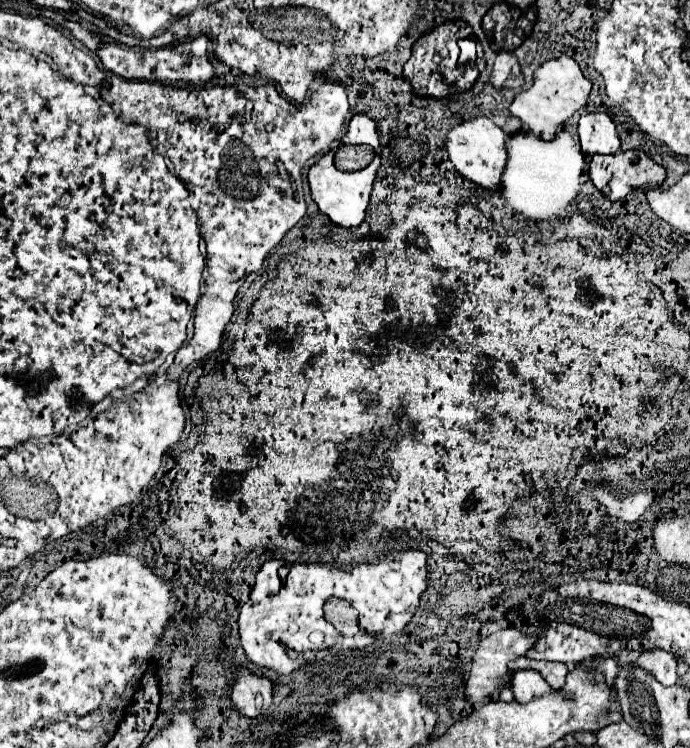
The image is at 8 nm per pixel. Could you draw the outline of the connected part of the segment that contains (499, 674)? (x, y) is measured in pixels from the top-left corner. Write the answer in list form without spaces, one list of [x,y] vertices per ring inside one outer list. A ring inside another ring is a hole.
[[[507,628],[507,630],[500,630],[491,634],[489,638],[485,638],[475,652],[473,658],[473,668],[467,680],[467,700],[471,704],[479,704],[487,698],[491,698],[493,694],[497,694],[501,688],[509,688],[511,684],[511,672],[507,670],[507,662],[515,660],[519,656],[525,656],[525,652],[531,648],[531,644],[537,640],[537,636],[527,636],[515,628]],[[489,646],[489,648],[485,648]]]

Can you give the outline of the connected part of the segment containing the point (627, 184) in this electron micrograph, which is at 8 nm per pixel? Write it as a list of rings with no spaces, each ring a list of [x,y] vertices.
[[[641,150],[593,156],[589,174],[593,184],[613,202],[625,198],[635,188],[659,186],[665,180],[665,168],[655,164]]]

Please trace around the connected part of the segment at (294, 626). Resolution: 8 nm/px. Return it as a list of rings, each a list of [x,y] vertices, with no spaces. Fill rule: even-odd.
[[[419,550],[385,554],[379,556],[377,564],[359,562],[349,570],[339,570],[335,564],[287,564],[269,560],[257,572],[251,596],[239,614],[237,622],[241,644],[255,666],[265,666],[279,674],[291,674],[295,668],[331,656],[339,650],[365,648],[371,641],[365,641],[365,635],[359,634],[361,630],[367,630],[369,634],[401,632],[411,620],[419,604],[419,596],[427,590],[427,586],[427,556]],[[279,566],[291,566],[283,578],[279,576]],[[331,596],[345,598],[357,610],[359,632],[355,636],[341,636],[341,632],[323,618],[323,604]]]

